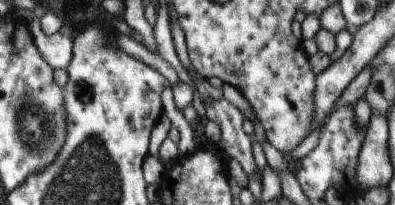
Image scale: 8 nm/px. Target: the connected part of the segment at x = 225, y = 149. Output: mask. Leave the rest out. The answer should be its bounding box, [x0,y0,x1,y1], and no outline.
[204,97,257,177]

